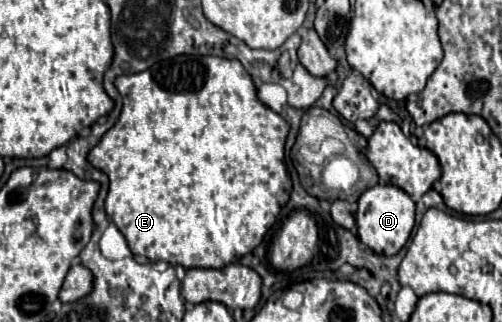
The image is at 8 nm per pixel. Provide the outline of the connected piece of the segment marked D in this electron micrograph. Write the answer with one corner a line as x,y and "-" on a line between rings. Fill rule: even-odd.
375,185
359,197
359,209
355,213
357,235
361,243
373,249
377,255
395,255
399,253
415,225
416,204
413,199
395,185

